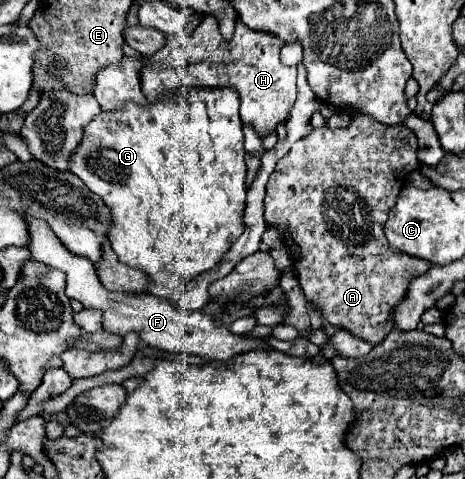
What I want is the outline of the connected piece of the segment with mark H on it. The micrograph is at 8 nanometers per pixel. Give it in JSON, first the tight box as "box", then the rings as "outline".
{"box":[141,16,297,136],"outline":[[[201,16],[199,26],[185,42],[171,42],[171,36],[167,36],[165,46],[147,58],[141,70],[141,90],[149,102],[155,102],[159,96],[173,94],[181,88],[233,86],[241,98],[241,120],[253,124],[255,130],[265,136],[289,116],[297,94],[297,68],[281,62],[279,52],[283,46],[285,42],[277,40],[277,36],[269,36],[269,32],[251,32],[251,28],[241,24],[241,18],[237,18],[233,40],[225,40],[217,22],[211,16]]]}

